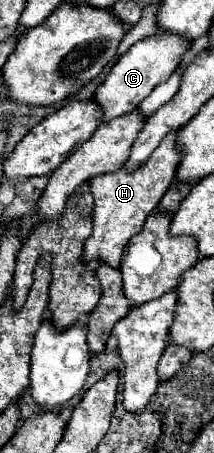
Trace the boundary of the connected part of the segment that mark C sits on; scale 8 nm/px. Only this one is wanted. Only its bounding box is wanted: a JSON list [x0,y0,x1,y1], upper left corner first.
[96,32,192,122]

